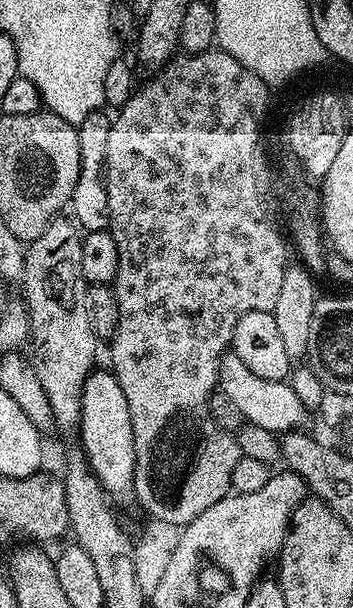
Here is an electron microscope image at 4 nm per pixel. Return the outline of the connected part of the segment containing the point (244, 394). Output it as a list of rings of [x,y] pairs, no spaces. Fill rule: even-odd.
[[[226,352],[221,358],[221,368],[215,375],[216,381],[221,381],[219,386],[220,393],[227,396],[227,400],[231,400],[231,404],[235,404],[235,408],[239,408],[242,419],[248,425],[258,426],[259,428],[267,428],[271,433],[278,436],[291,431],[302,429],[306,424],[305,417],[307,411],[303,404],[299,404],[299,396],[295,396],[295,391],[289,387],[288,381],[280,382],[279,380],[263,380],[263,376],[255,376],[255,372],[251,372],[251,368],[247,368],[247,364],[243,364],[243,360],[239,360],[239,356],[232,352]]]

